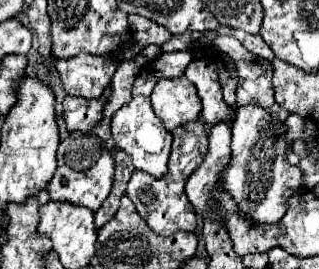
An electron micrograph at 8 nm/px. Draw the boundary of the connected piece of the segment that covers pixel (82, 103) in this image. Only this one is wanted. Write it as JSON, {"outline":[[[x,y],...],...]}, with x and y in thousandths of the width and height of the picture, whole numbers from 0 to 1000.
{"outline":[[[348,323],[329,331],[329,346],[310,368],[260,368],[260,361],[204,361],[197,375],[197,428],[210,480],[216,487],[285,487],[292,472],[304,472],[323,442],[323,398],[335,390],[335,375],[348,368]]]}

